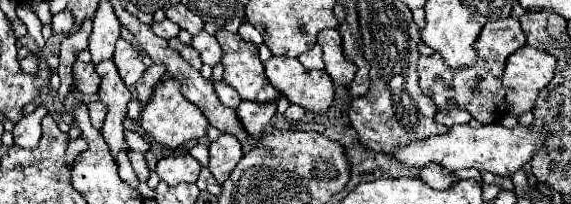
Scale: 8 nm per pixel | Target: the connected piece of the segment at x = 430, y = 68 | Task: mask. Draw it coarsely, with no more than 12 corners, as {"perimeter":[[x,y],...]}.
{"perimeter":[[515,17],[489,21],[477,63],[451,71],[421,55],[419,85],[439,109],[505,117],[501,73],[527,43]]}

